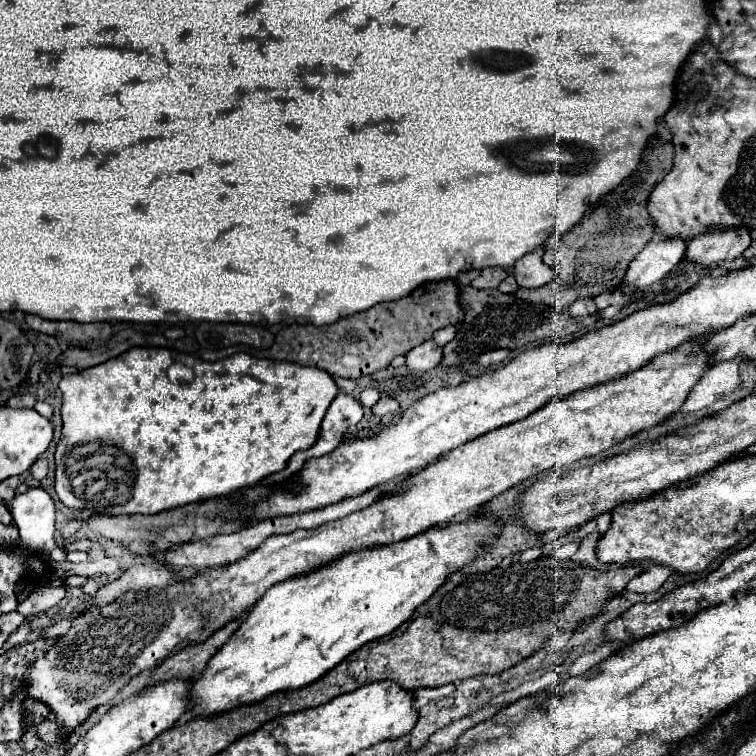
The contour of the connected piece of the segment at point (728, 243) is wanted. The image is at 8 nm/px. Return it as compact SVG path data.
M724 230L724 234L700 234L688 242L686 260L700 266L720 266L744 254L750 246L748 230Z

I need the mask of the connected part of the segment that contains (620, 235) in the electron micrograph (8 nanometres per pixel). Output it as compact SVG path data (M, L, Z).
M654 140L644 154L642 166L624 182L622 190L616 188L614 192L606 194L600 204L592 206L592 210L584 214L572 232L550 238L546 242L542 260L554 268L554 282L536 290L516 290L514 296L528 304L552 304L554 308L568 310L576 300L596 298L602 292L616 290L632 258L642 252L642 248L654 236L654 228L646 212L646 198L652 188L672 170L672 162L668 160L672 160L670 144Z

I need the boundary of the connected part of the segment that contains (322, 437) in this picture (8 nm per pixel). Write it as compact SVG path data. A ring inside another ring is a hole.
M340 392L340 394L334 398L334 402L330 404L330 408L328 408L328 412L326 412L326 416L324 416L324 420L322 420L320 434L318 434L318 438L316 438L316 442L314 442L308 450L296 452L296 454L290 458L288 466L286 466L282 472L272 474L259 483L264 485L280 483L280 480L290 478L292 474L300 472L302 466L304 466L308 460L320 458L320 456L332 452L332 450L342 442L342 436L346 434L346 430L348 430L350 426L358 424L360 420L362 420L362 406L360 406L360 402L358 402L354 396Z

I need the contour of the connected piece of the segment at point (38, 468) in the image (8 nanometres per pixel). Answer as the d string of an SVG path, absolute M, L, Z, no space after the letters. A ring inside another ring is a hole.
M40 456L34 464L32 464L32 468L30 468L30 474L36 478L36 480L42 480L44 476L46 476L46 472L48 472L48 464L46 464L46 456Z

